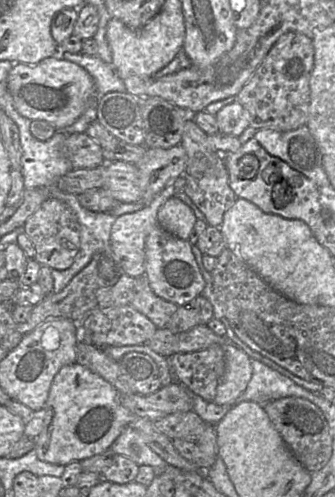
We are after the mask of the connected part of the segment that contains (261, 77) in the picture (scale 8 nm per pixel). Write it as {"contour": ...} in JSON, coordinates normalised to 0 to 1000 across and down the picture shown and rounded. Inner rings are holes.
{"contour":[[[893,64],[845,68],[803,101],[746,161],[704,191],[701,203],[728,217],[743,254],[764,262],[809,260],[830,266],[863,266],[913,252],[922,231],[925,157],[937,133],[934,82]]]}

